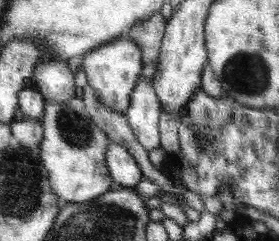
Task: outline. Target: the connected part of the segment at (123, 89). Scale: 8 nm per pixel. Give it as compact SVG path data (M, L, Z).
M128 33L116 40L102 44L101 47L84 55L82 65L87 77L87 83L93 87L96 97L108 107L125 113L129 109L133 89L137 87L142 77L142 50Z

